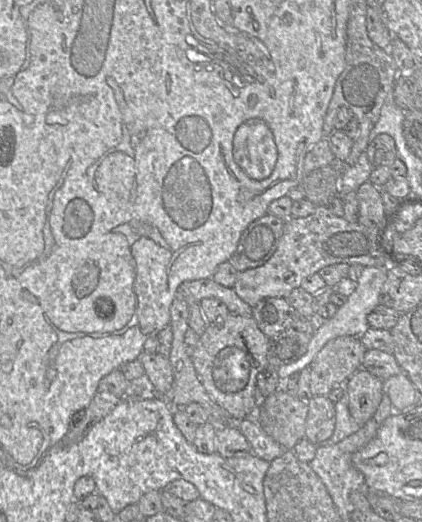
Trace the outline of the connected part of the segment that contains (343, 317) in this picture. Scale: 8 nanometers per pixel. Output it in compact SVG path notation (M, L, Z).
M382 267L363 268L355 290L348 296L347 301L342 306L338 307L334 316L314 332L306 353L296 362L284 365L277 370L279 376L278 390L280 390L280 382L291 374L296 372L300 373L304 368L310 366L316 354L328 341L340 336L353 336L359 338L369 328L367 317L373 309L380 304L380 293L385 280L386 269Z

